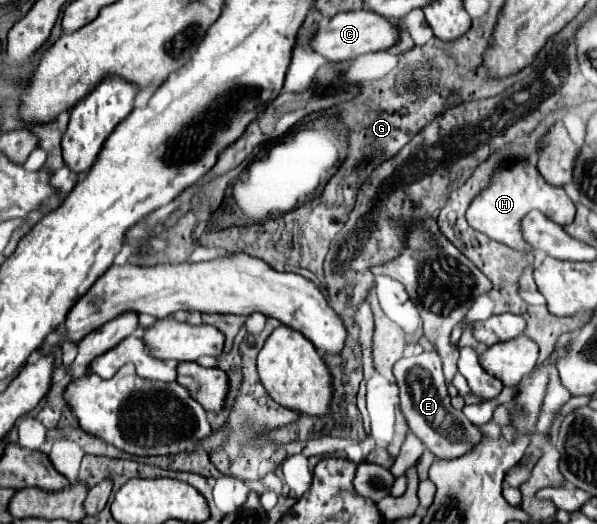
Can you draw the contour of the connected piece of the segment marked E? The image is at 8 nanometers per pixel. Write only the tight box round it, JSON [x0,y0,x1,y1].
[394,353,482,459]

